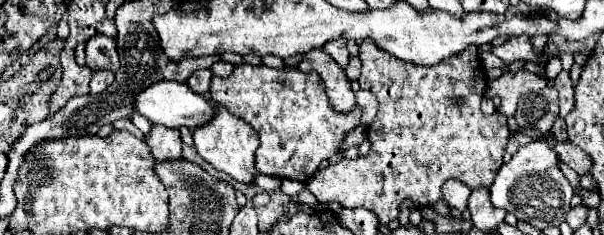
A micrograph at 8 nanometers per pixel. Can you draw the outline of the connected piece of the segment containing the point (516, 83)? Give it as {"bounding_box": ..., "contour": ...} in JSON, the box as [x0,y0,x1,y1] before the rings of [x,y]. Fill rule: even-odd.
{"bounding_box":[486,71,546,117],"contour":[[[518,71],[518,73],[502,73],[498,79],[488,83],[486,95],[490,99],[500,97],[500,107],[496,109],[500,115],[512,117],[516,111],[516,101],[522,93],[526,91],[540,91],[546,87],[546,77],[538,77],[528,71]]]}

